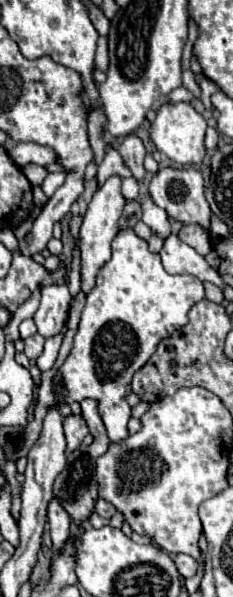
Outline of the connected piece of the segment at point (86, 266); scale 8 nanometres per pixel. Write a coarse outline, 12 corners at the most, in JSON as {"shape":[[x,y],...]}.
{"shape":[[121,176],[95,192],[81,224],[81,290],[111,258],[125,208]]}

